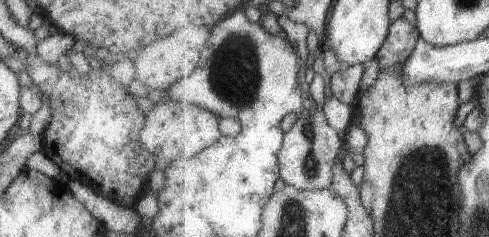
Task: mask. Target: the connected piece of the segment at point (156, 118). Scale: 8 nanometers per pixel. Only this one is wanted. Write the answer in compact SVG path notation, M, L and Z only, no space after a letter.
M156 101L145 118L140 139L143 146L154 154L158 161L166 163L177 159L192 159L223 138L221 117L203 106L183 104L177 101Z

